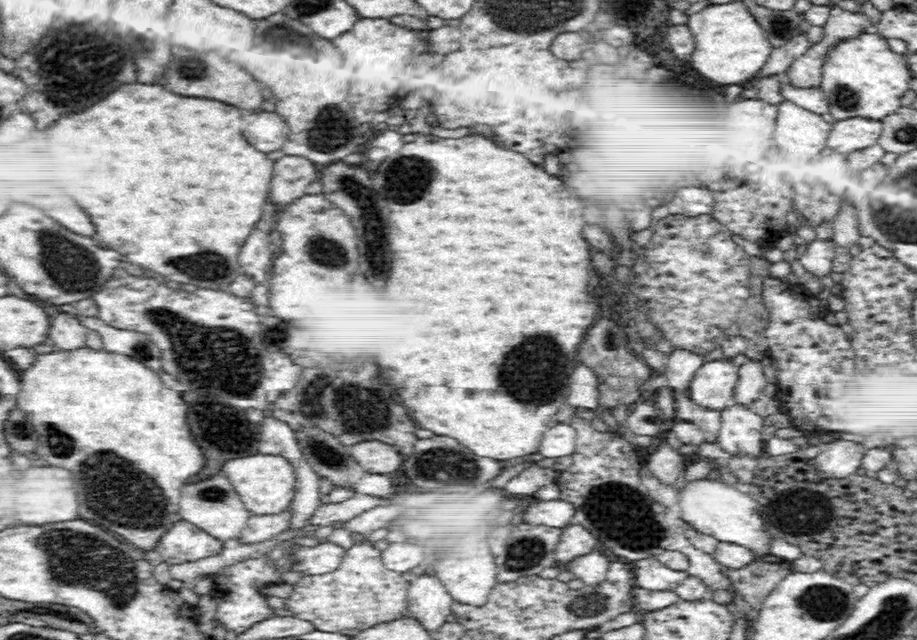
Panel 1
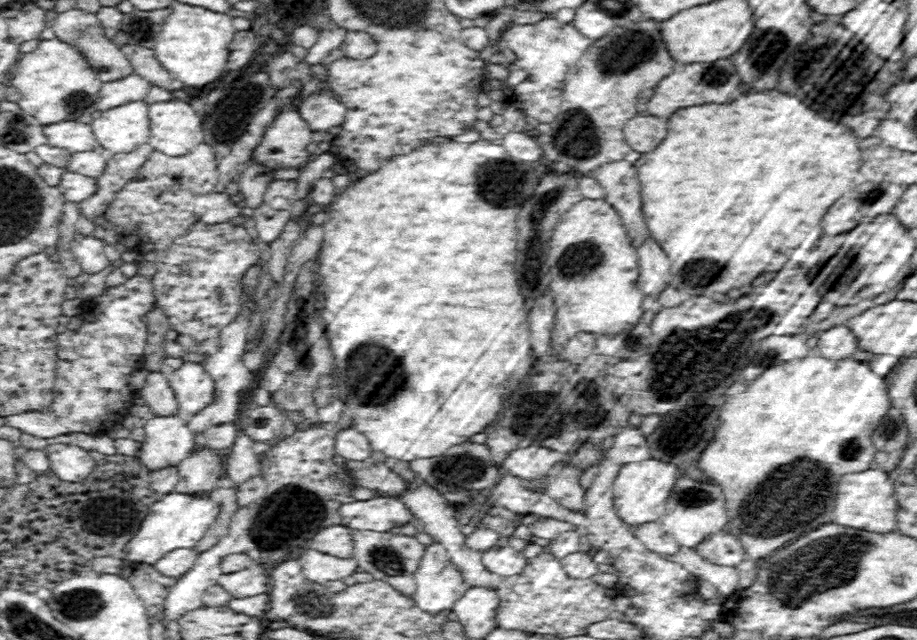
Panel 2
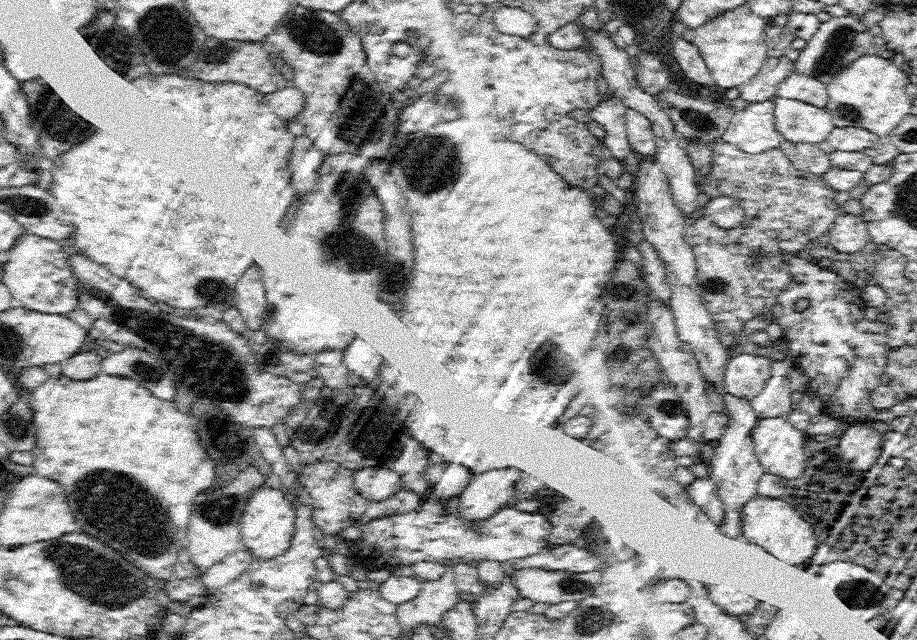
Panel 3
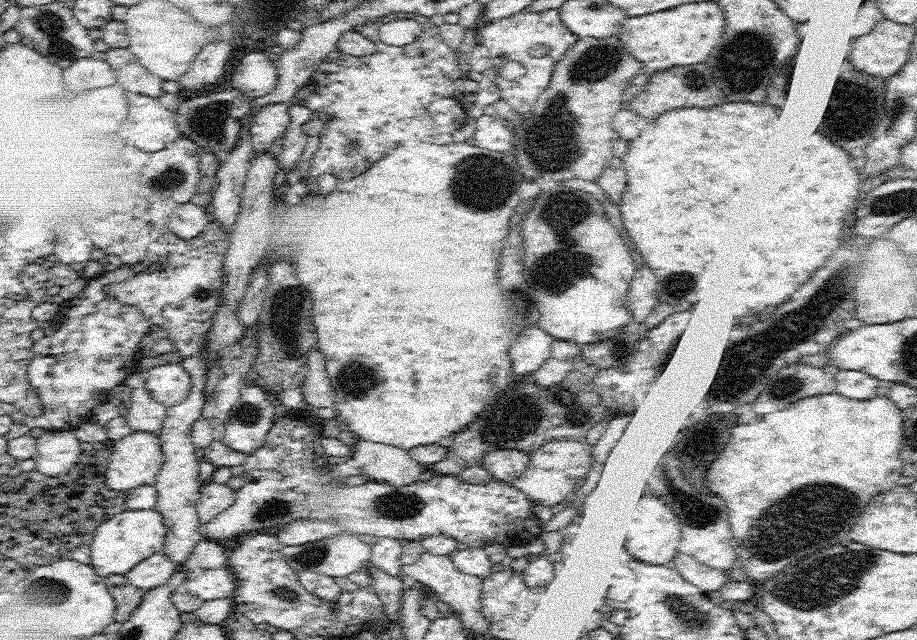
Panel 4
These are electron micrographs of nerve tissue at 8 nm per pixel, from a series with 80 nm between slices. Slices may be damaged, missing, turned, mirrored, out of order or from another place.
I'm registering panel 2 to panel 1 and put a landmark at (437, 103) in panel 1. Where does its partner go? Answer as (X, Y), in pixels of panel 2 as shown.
(473, 108)

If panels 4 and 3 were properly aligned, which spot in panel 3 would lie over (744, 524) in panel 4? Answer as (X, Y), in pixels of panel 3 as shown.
(180, 522)

